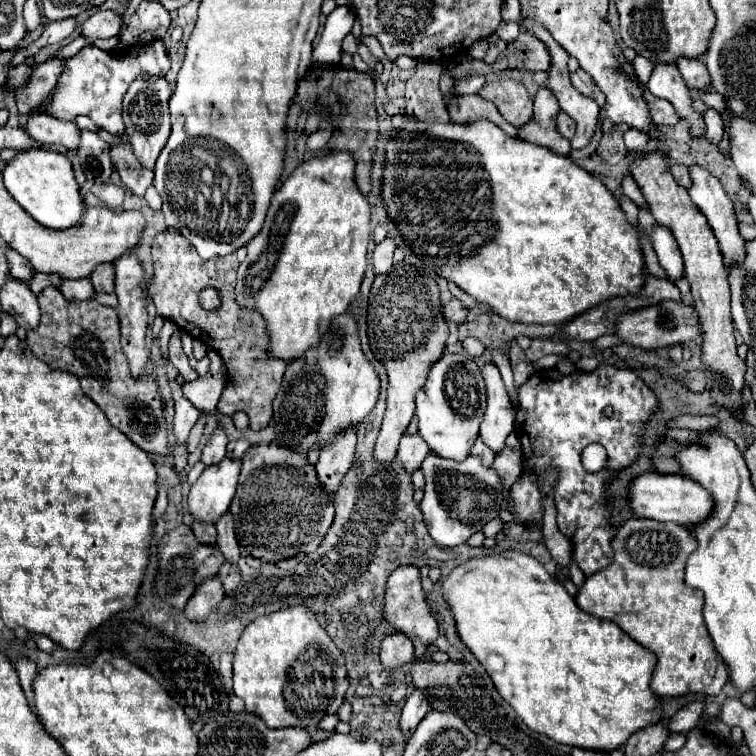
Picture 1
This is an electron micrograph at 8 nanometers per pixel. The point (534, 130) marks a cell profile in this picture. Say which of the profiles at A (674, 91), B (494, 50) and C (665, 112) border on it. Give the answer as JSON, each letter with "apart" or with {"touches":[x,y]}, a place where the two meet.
{"A":"apart","B":"apart","C":"apart"}

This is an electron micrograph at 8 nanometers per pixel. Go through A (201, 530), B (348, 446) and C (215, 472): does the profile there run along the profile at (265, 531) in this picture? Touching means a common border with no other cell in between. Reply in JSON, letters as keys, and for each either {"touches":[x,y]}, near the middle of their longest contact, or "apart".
{"A":"apart","B":{"touches":[319,485]},"C":{"touches":[237,484]}}

